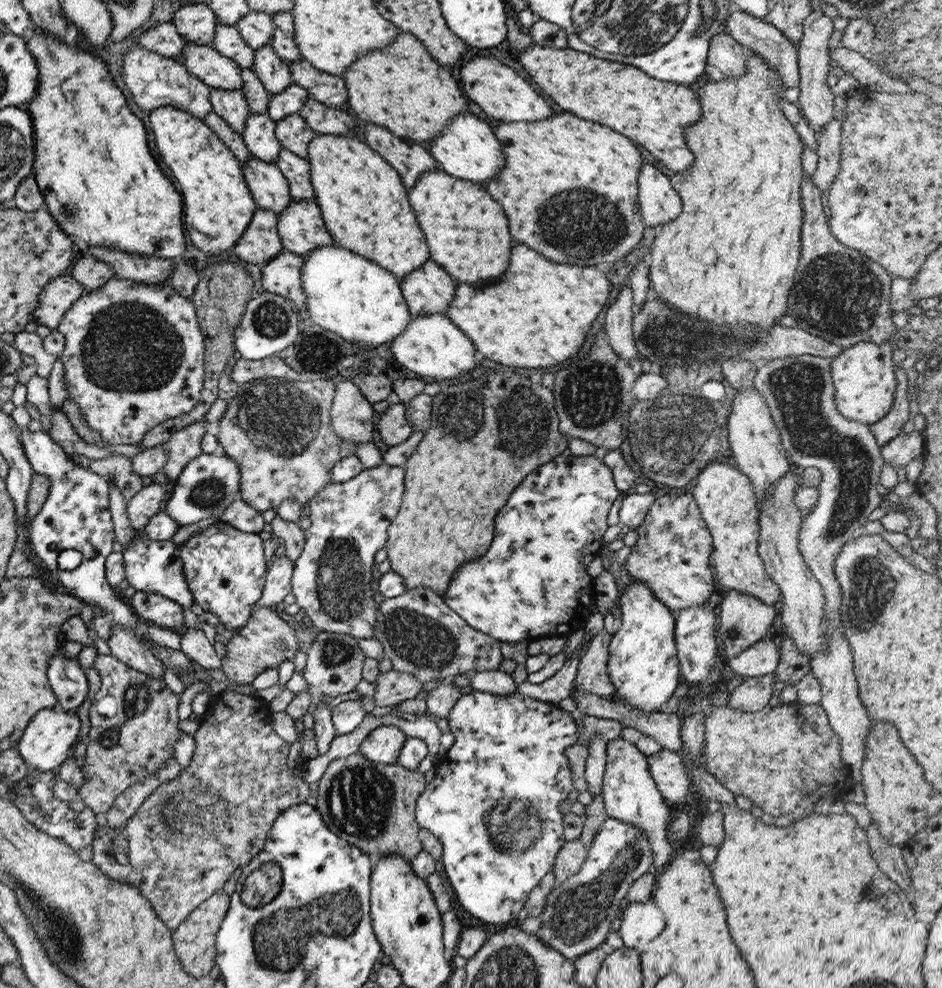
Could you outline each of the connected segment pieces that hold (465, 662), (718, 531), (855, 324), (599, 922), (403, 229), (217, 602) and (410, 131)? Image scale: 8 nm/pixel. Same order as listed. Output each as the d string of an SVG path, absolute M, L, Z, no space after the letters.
M429 588L406 590L396 598L387 598L378 604L373 623L374 638L383 647L383 660L389 660L393 670L399 673L412 674L419 682L436 681L452 678L455 674L470 675L474 672L497 670L500 665L500 642L468 626L444 602L442 596L437 596Z
M715 461L705 465L692 482L691 496L697 503L712 538L709 558L715 571L713 580L723 586L726 592L733 590L773 605L780 592L765 574L765 568L757 553L759 508L750 480L731 462Z
M802 172L800 193L801 210L803 210L800 230L800 257L786 304L786 312L794 318L794 326L842 348L861 341L876 345L886 342L896 331L895 325L891 321L889 308L890 276L881 265L873 262L864 254L847 248L833 238L828 227L827 216L825 216L823 206L821 206L822 192L804 172Z
M607 817L586 850L585 862L582 862L578 872L571 874L563 882L555 881L552 891L547 895L542 913L536 917L541 922L539 931L534 934L538 940L570 961L580 954L587 953L588 950L599 947L611 930L612 924L618 921L615 914L620 910L619 900L625 896L636 878L653 870L653 853L650 851L647 839L642 830L635 825Z
M321 134L309 142L305 159L309 166L309 178L316 206L319 208L324 227L335 244L378 264L397 280L429 260L430 254L423 233L418 227L413 211L407 206L403 184L399 182L397 172L383 158L379 158L374 150L353 136L345 138L343 135Z
M219 521L190 536L179 547L184 580L193 601L202 608L203 612L210 612L218 618L220 629L228 629L233 633L241 629L255 609L255 602L261 597L268 566L268 562L263 556L261 543L262 540L258 533L241 532L228 523Z
M399 30L391 44L385 45L383 50L370 50L371 54L356 58L345 72L344 84L347 94L346 100L353 113L363 122L373 122L386 128L393 136L401 140L415 140L419 144L423 141L430 141L437 138L443 132L444 126L448 125L447 120L455 114L466 113L467 104L457 88L457 82L441 68L439 64L431 60L427 49L412 34Z

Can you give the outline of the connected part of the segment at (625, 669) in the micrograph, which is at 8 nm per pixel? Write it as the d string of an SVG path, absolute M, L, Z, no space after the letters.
M629 582L620 589L618 606L621 627L607 645L607 674L614 684L615 700L645 712L662 711L678 685L673 624L675 615L641 582Z

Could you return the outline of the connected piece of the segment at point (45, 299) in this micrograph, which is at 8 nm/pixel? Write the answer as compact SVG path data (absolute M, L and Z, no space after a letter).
M65 272L52 278L38 294L33 321L45 328L55 329L65 311L84 293L82 286Z

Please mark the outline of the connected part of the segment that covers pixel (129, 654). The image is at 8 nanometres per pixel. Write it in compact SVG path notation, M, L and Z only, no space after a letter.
M111 626L111 636L106 641L113 657L123 664L149 675L152 679L165 677L162 664L154 654L142 645L131 630L123 630L119 626Z

